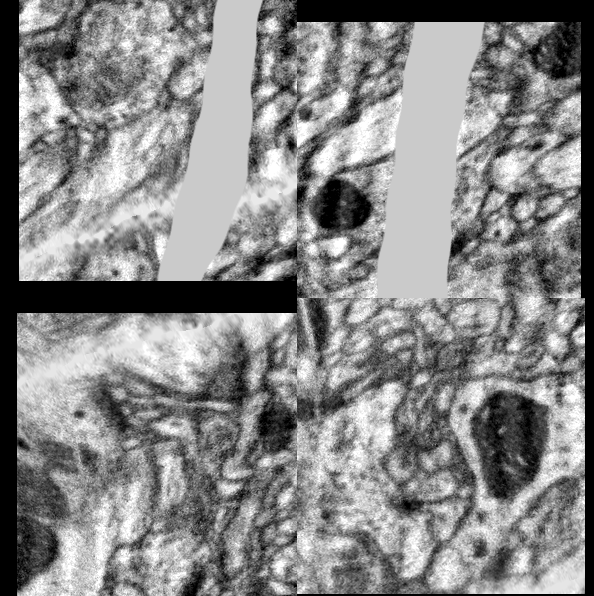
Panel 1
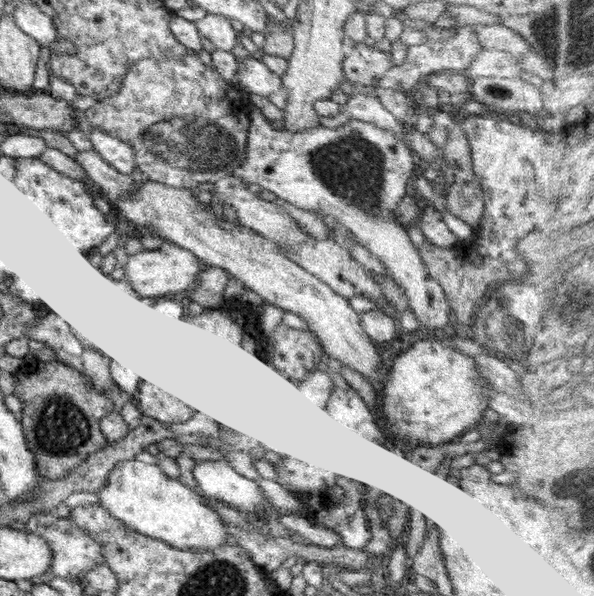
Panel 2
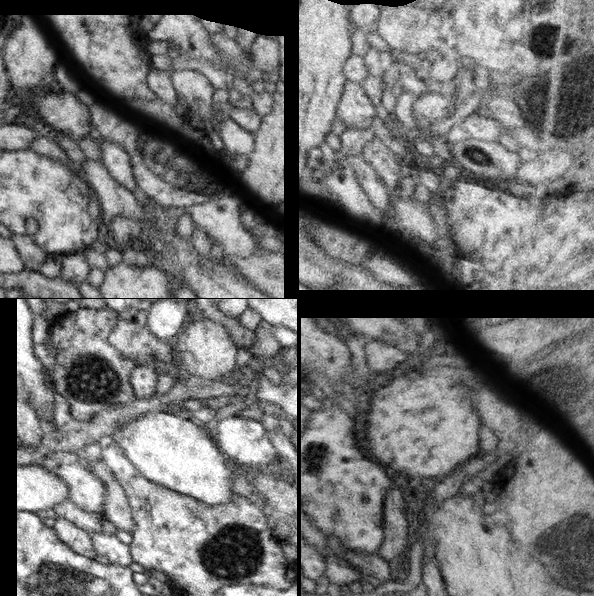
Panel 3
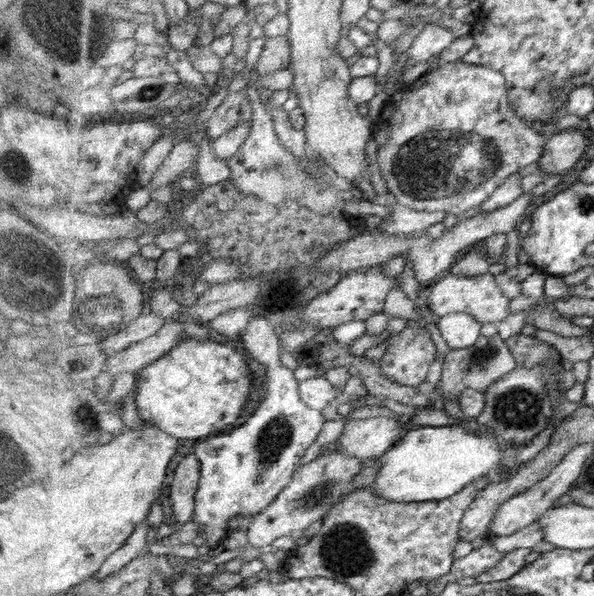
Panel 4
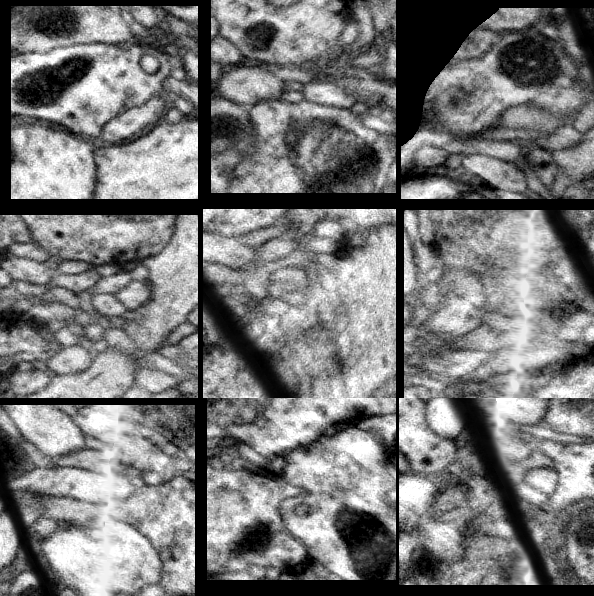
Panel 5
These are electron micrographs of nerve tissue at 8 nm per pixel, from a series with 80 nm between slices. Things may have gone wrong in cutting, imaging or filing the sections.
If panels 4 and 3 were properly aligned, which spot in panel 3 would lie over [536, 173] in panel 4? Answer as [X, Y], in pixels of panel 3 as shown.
[95, 148]

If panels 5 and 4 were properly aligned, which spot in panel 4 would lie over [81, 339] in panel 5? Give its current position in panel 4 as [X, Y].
[360, 25]

